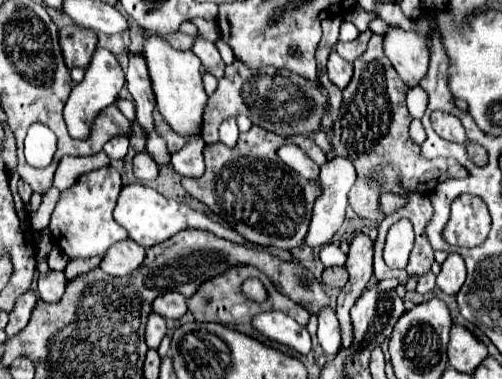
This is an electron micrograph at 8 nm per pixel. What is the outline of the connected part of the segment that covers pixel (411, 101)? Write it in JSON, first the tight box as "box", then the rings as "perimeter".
{"box":[406,86,428,119],"perimeter":[[[420,86],[410,88],[406,95],[406,104],[412,118],[421,119],[427,108],[428,96]]]}

